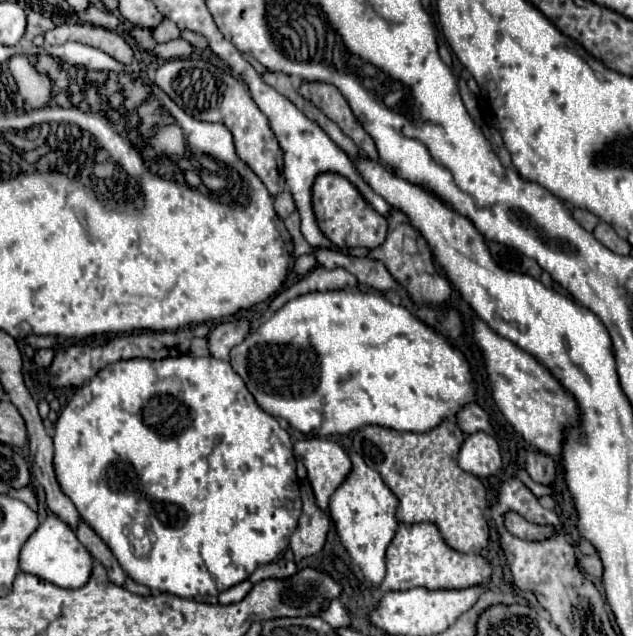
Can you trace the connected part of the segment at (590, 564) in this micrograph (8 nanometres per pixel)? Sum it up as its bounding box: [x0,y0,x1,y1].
[579,554,603,578]

